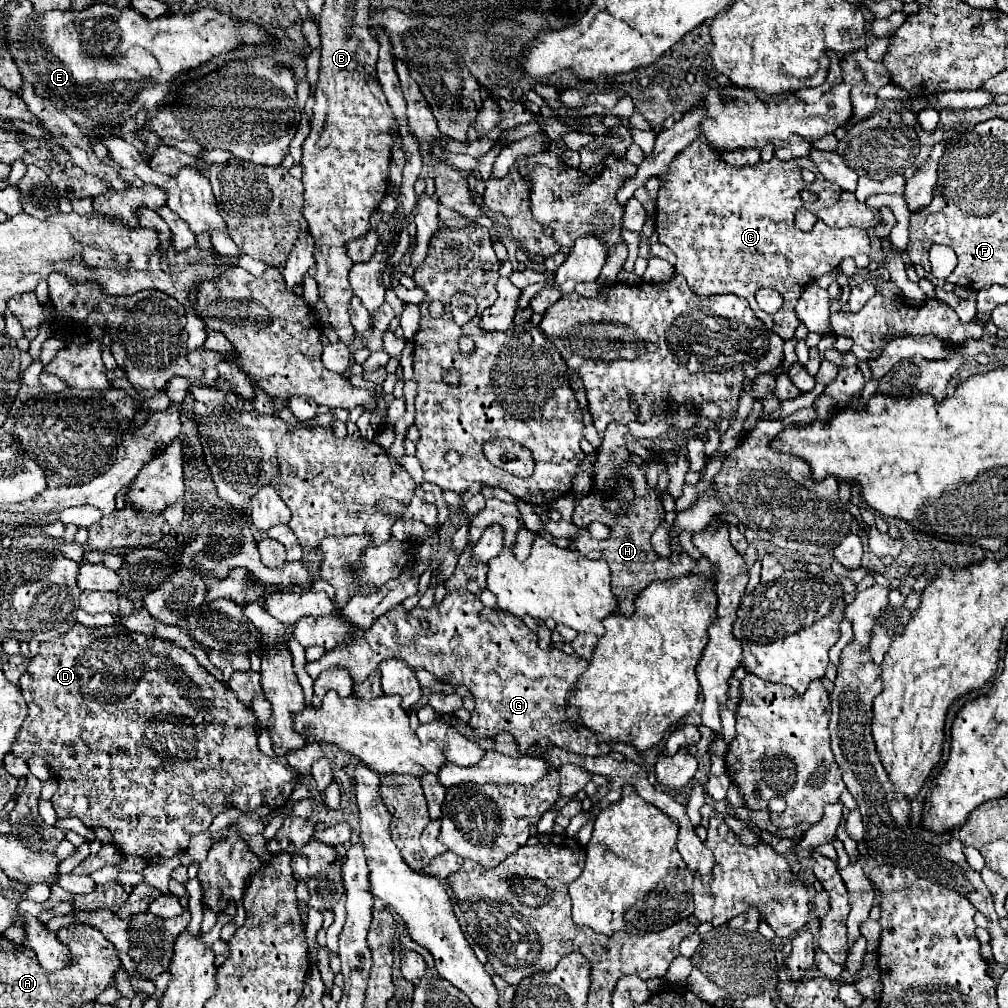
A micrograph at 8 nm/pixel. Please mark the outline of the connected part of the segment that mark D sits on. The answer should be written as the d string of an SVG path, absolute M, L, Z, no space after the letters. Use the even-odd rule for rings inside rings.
M75 623L67 633L39 645L39 655L35 655L29 661L27 671L21 675L19 685L23 691L23 699L27 701L29 715L23 721L25 725L19 731L19 737L15 739L11 753L25 761L31 757L45 759L59 783L59 789L51 799L57 811L57 817L59 819L77 817L89 827L95 827L95 825L107 827L109 833L113 835L113 843L117 851L123 855L133 855L141 859L173 857L175 853L187 849L189 839L193 835L207 831L207 827L219 813L227 809L239 809L245 813L253 811L259 817L267 817L275 807L285 805L293 789L299 785L301 775L283 757L267 757L261 753L257 745L257 731L255 731L257 717L253 709L243 705L229 687L225 687L213 675L209 675L207 669L201 667L191 653L187 653L185 649L177 647L171 641L161 641L157 637L133 633L133 631L127 631L125 627L87 627L87 625Z

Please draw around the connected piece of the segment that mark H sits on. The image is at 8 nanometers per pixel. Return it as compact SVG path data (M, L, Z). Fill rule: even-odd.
M627 463L627 465L623 467L623 473L619 473L619 475L625 475L625 477L629 477L629 479L633 481L635 501L629 505L629 511L627 511L625 515L611 515L611 513L607 513L607 511L601 507L601 493L589 493L589 495L581 497L581 499L577 501L577 505L575 505L575 511L573 511L573 523L575 523L577 527L581 527L581 533L575 537L575 547L577 547L577 551L579 551L583 557L587 557L587 559L605 559L605 561L609 563L613 595L617 597L617 603L619 603L617 613L629 613L629 615L631 615L631 613L633 613L633 601L635 601L635 597L639 595L639 591L643 591L643 587L647 587L649 583L653 583L653 581L657 581L657 579L673 579L673 577L689 575L689 573L693 571L693 567L695 567L695 561L693 561L687 553L683 553L679 547L677 547L677 551L675 551L669 559L667 559L667 557L661 557L661 555L657 555L657 553L653 551L649 539L651 539L653 531L659 527L659 523L661 523L661 519L663 519L663 513L665 513L665 511L663 511L663 505L661 505L657 493L647 485L645 473L643 473L643 469L641 469L639 465ZM593 521L601 521L601 523L609 525L609 527L611 527L611 537L605 539L605 541L595 541L595 539L591 539L585 529L587 529L587 525L593 523Z

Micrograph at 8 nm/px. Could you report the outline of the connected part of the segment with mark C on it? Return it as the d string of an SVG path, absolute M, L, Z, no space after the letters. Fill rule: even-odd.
M699 137L699 141L693 141L687 149L675 155L675 161L671 161L667 171L667 183L659 187L657 197L657 213L655 213L655 231L659 235L659 243L667 245L675 255L675 271L681 273L687 279L687 285L693 293L699 297L711 297L711 295L725 295L735 293L749 301L755 315L765 323L767 329L781 335L783 339L791 339L795 335L795 329L799 327L799 317L795 313L795 305L803 293L803 289L815 281L817 277L833 271L841 259L855 257L859 253L869 255L871 253L871 239L865 229L857 227L845 227L845 229L831 229L821 219L817 219L811 233L803 233L795 227L795 211L799 207L807 207L811 213L817 213L819 209L831 207L841 199L839 185L827 181L813 161L807 157L781 161L773 157L771 161L759 161L753 167L731 167L723 161L723 157L711 149L705 139ZM801 169L809 169L815 179L805 181L801 177ZM801 191L811 191L817 199L815 203L805 203L801 199ZM761 287L771 287L779 291L785 299L779 313L763 313L755 301L755 293Z

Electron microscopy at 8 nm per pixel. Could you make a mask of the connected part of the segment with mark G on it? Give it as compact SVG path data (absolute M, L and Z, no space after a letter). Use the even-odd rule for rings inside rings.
M457 589L449 591L443 601L431 605L429 609L413 607L407 611L403 605L393 607L389 613L385 613L379 621L371 625L365 633L361 633L357 639L353 639L347 645L335 647L333 651L327 651L319 661L307 661L305 671L315 679L323 669L329 669L331 665L343 665L349 669L355 683L367 679L383 659L401 659L407 663L411 671L425 669L433 673L439 679L445 679L453 685L465 685L473 697L475 697L475 711L471 713L469 725L479 737L493 737L499 731L511 731L519 749L529 749L537 739L547 737L553 741L559 749L581 753L581 755L607 755L609 747L607 743L599 741L599 735L587 727L573 727L571 719L567 717L567 699L575 691L575 681L585 673L589 667L589 661L581 659L579 655L567 655L557 645L553 645L549 651L543 651L537 643L537 635L525 627L525 623L511 615L503 613L501 609L485 607L479 599L479 595Z

